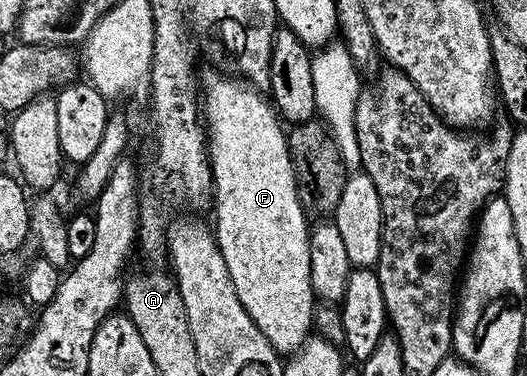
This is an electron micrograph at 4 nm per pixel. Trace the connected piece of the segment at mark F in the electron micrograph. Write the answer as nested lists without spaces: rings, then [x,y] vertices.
[[[233,76],[221,77],[225,78],[213,78],[206,86],[205,83],[203,86],[203,125],[207,131],[209,166],[213,170],[211,203],[213,202],[213,210],[217,213],[217,226],[215,225],[217,246],[221,249],[221,260],[225,272],[229,276],[229,283],[235,288],[235,296],[239,296],[239,304],[243,304],[247,316],[251,316],[251,320],[261,334],[262,339],[278,355],[285,354],[284,356],[289,356],[305,345],[313,328],[315,295],[311,284],[311,252],[309,251],[309,231],[311,226],[307,221],[306,212],[301,206],[301,201],[297,195],[297,177],[293,171],[293,161],[289,159],[287,134],[284,129],[281,131],[281,126],[283,127],[282,119],[271,105],[270,99],[260,89],[250,86],[244,80],[238,80]]]

